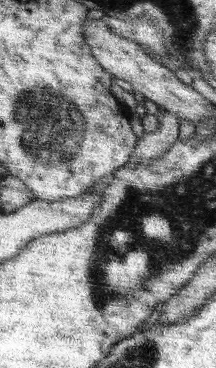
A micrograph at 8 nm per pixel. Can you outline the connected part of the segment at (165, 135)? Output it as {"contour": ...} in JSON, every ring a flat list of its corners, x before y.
{"contour":[[166,111,158,113,158,129,155,132,145,133,135,145,131,157,134,157,139,163,150,163,153,159,159,157,177,140,180,121,176,115]]}

